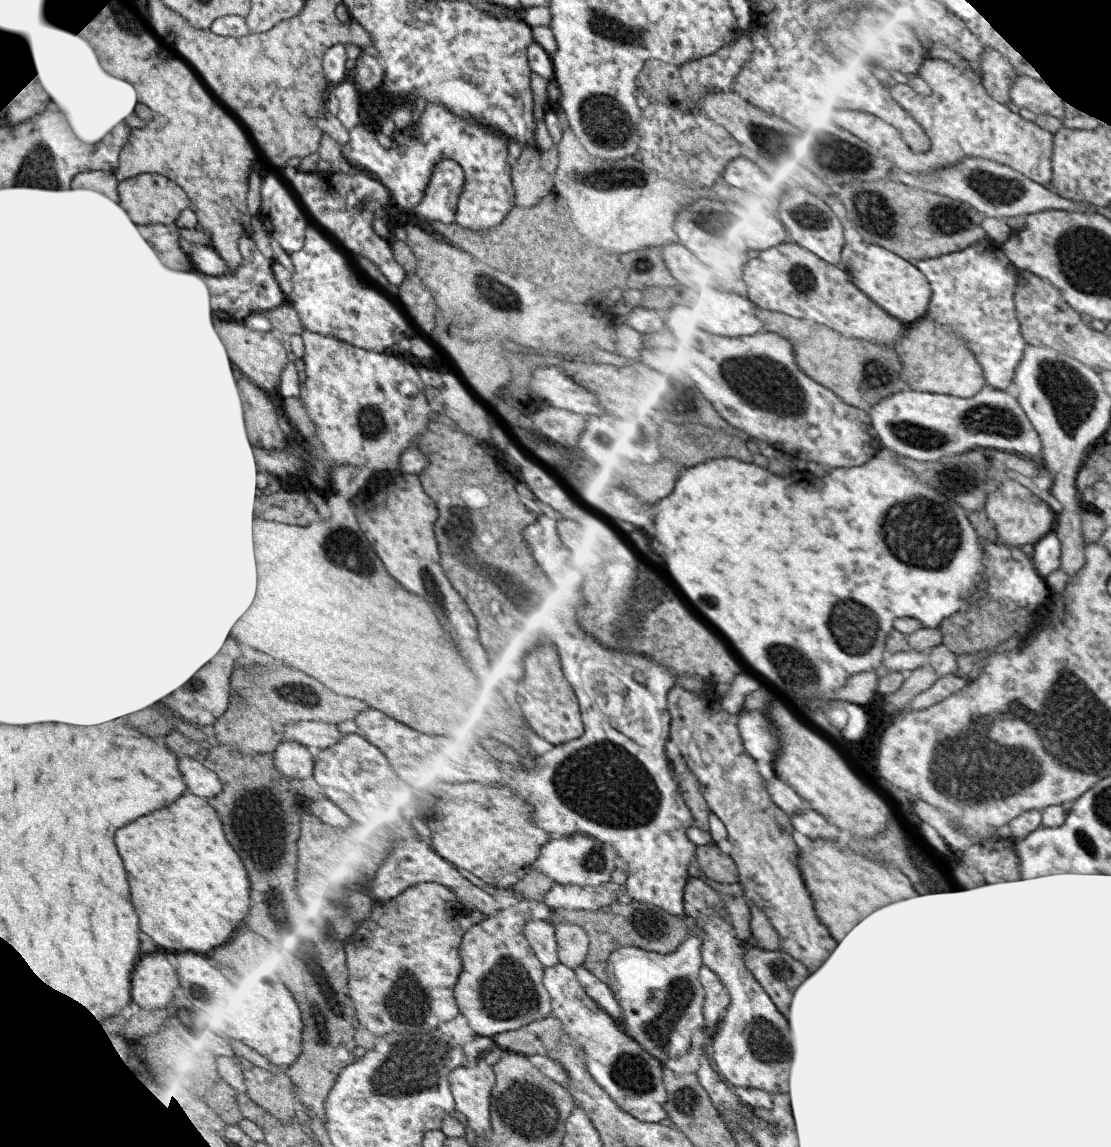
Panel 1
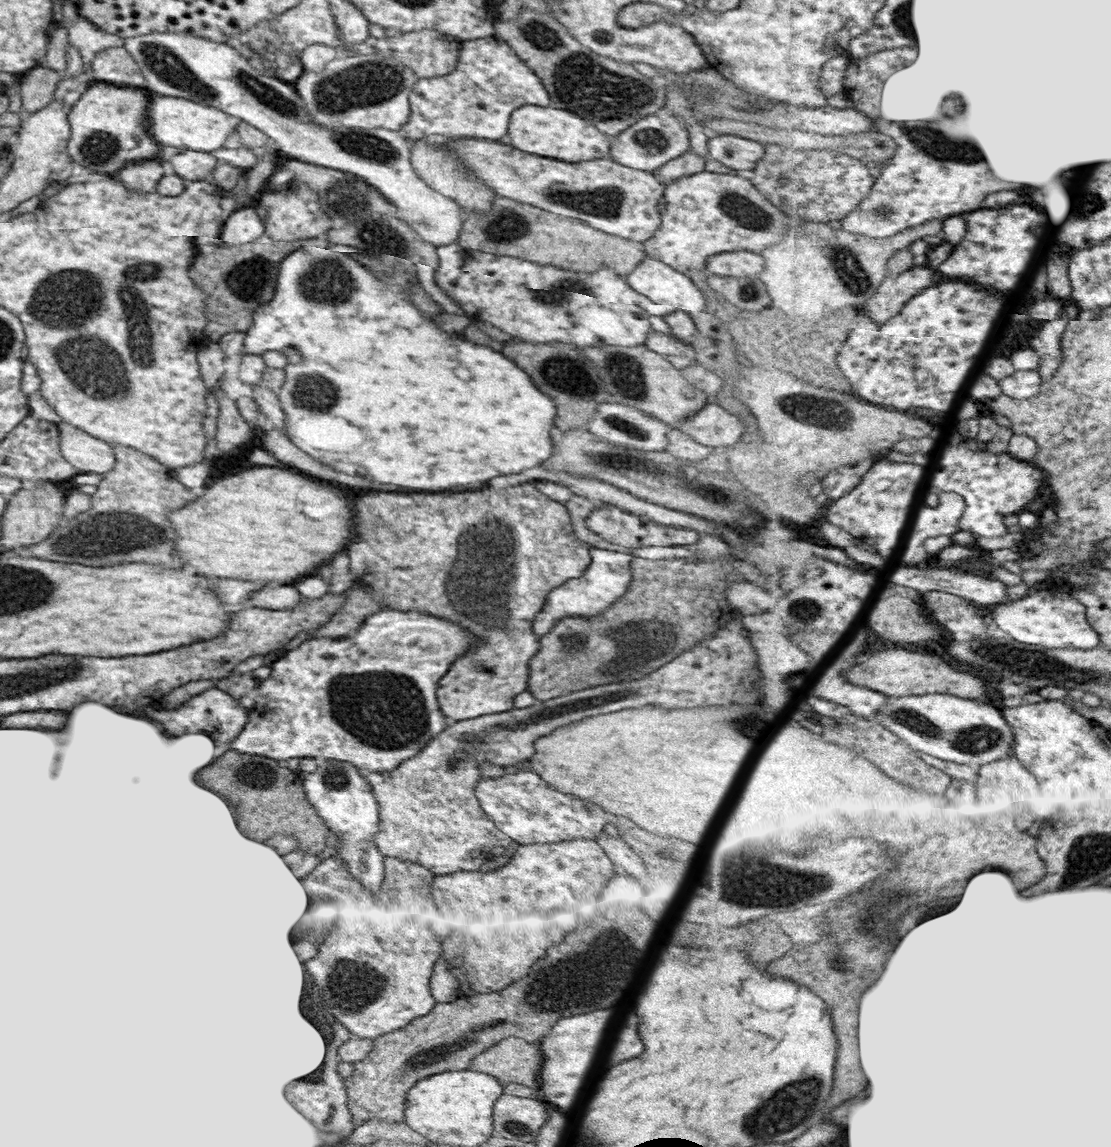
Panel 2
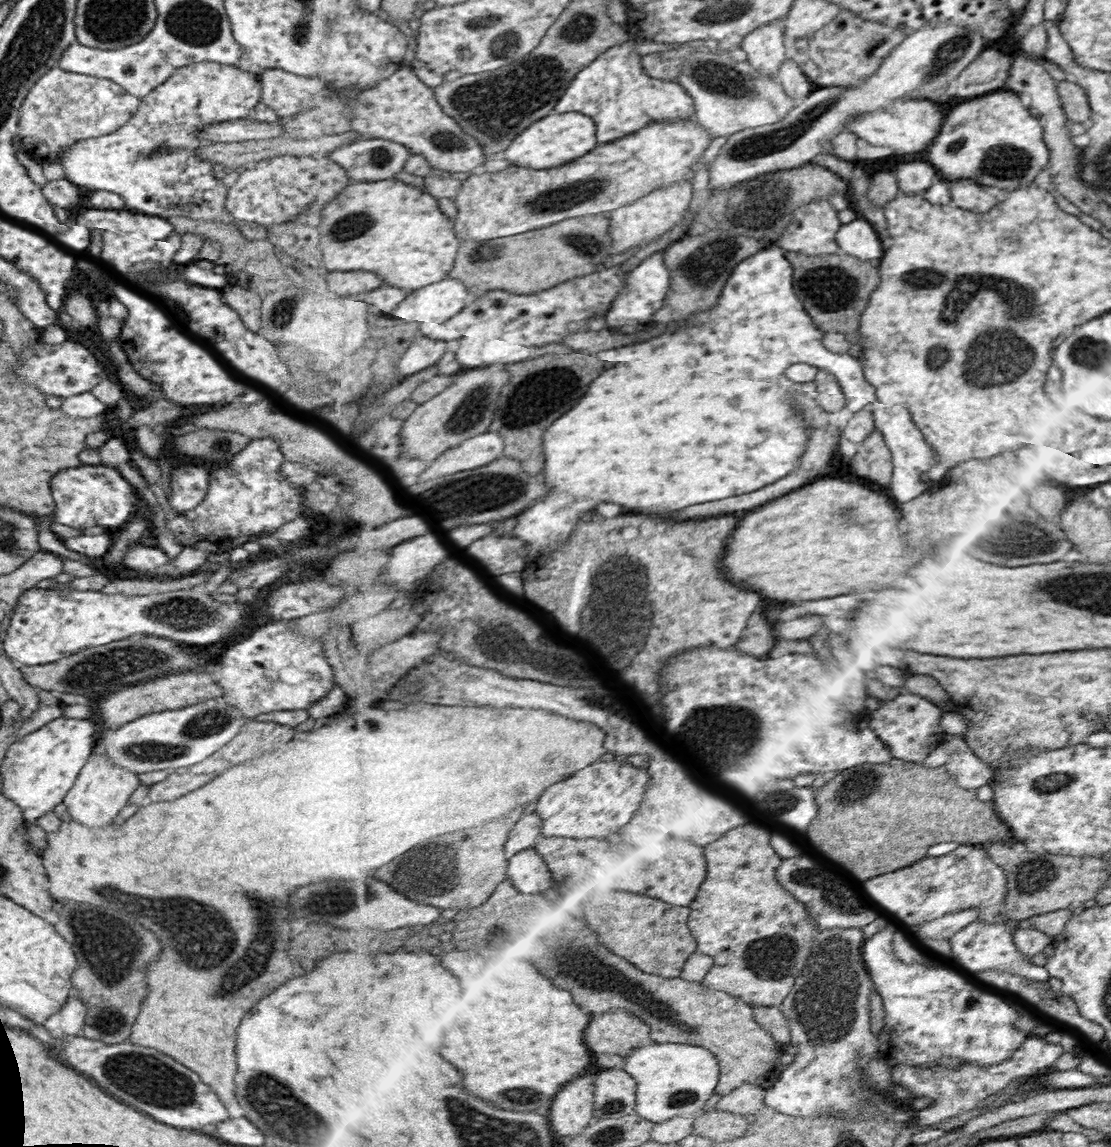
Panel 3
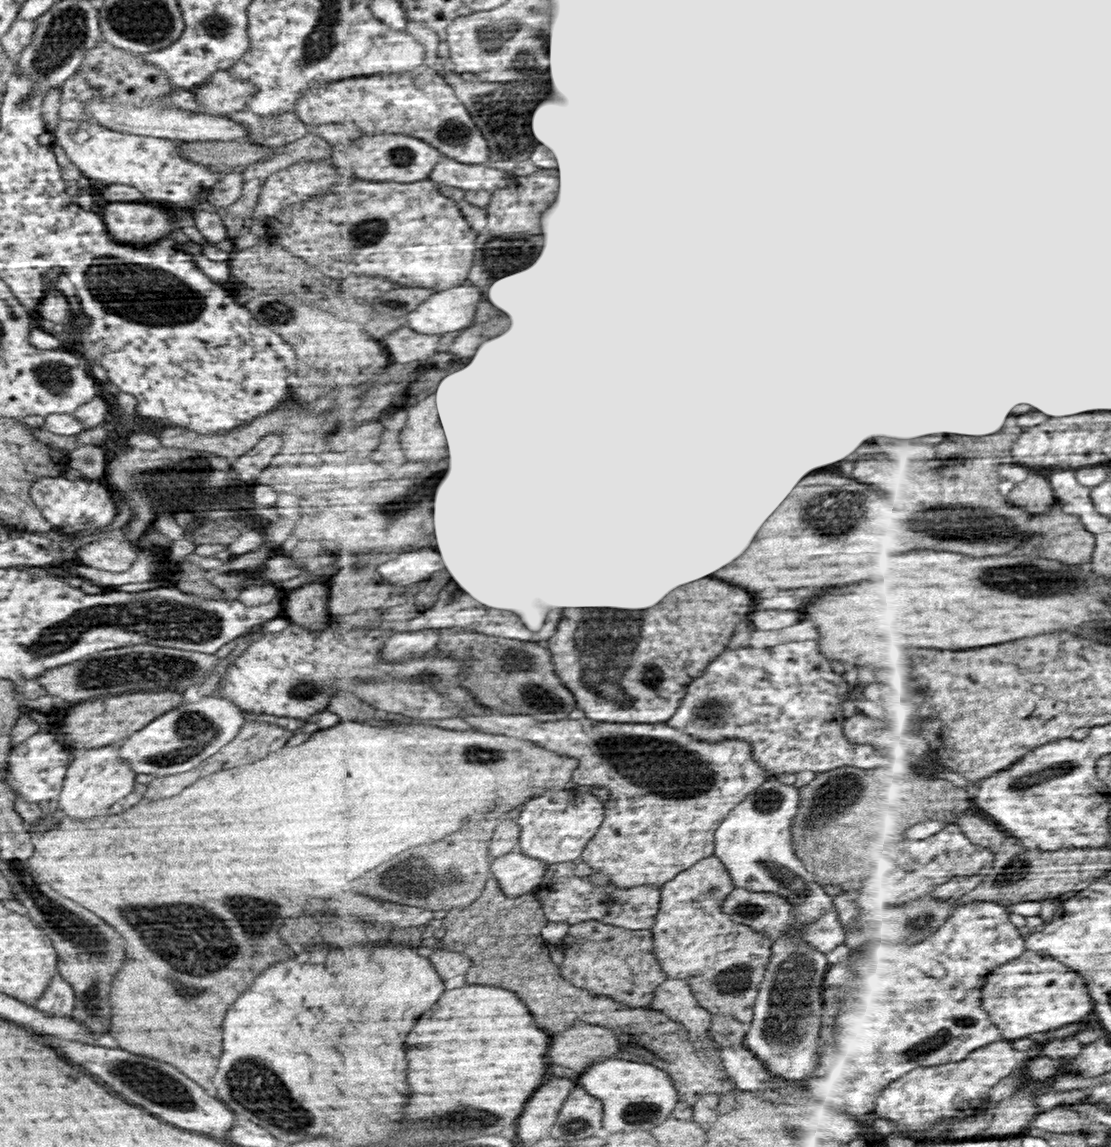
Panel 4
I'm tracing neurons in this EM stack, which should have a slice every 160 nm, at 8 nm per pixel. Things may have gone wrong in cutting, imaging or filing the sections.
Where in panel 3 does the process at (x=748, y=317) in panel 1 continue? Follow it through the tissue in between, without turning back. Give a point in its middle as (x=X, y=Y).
(x=425, y=309)

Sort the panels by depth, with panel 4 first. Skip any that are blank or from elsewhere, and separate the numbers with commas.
4, 3, 2, 1

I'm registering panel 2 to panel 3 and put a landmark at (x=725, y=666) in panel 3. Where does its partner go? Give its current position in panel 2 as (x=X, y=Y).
(x=381, y=639)

